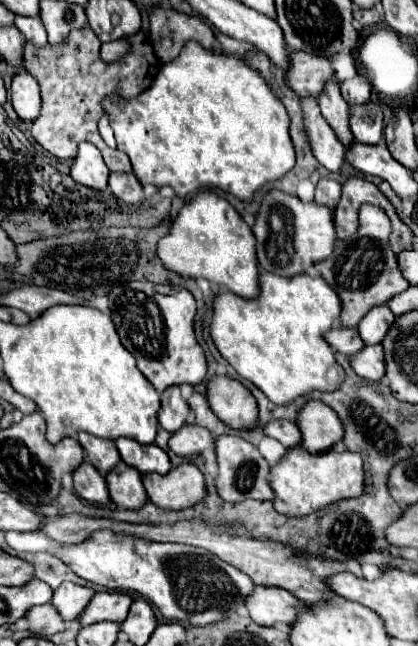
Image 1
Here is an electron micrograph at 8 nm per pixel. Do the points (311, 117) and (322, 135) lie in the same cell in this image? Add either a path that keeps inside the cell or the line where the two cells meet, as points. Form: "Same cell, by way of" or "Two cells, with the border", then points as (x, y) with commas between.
Same cell, by way of (323, 132)

